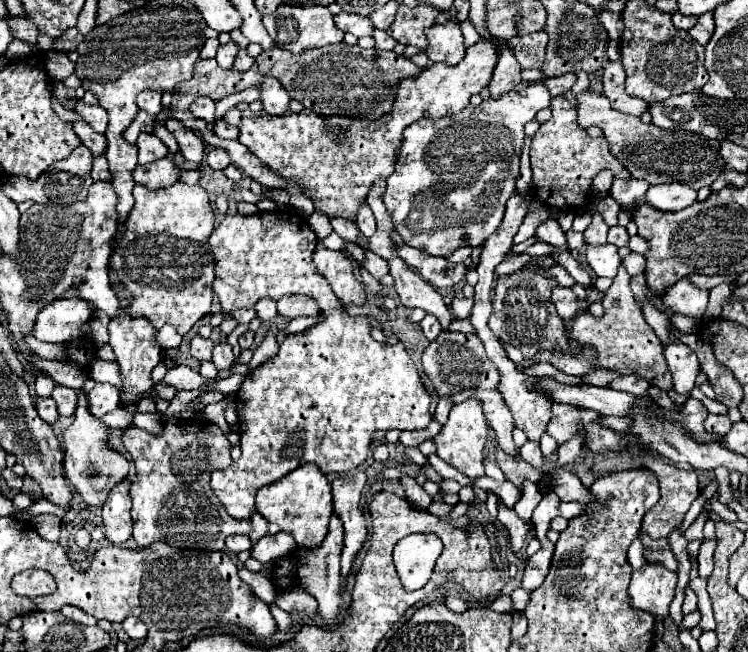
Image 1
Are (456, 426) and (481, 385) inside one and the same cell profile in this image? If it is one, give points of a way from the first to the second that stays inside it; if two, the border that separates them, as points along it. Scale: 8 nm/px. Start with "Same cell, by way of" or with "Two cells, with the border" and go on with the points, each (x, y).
Two cells, with the border (455, 404), (462, 403), (468, 398), (477, 398), (482, 403), (482, 410), (488, 419), (491, 432)

